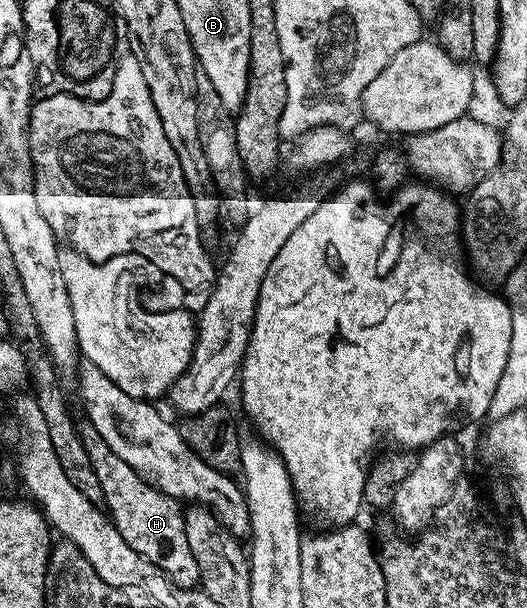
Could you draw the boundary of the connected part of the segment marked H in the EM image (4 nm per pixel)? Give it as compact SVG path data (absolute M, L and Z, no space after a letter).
M84 428L81 436L89 451L93 471L97 471L97 479L101 483L103 505L121 539L125 539L125 543L129 543L129 547L133 547L137 555L149 559L149 563L157 566L177 587L196 588L199 585L197 559L193 559L189 539L185 539L184 510L180 502L150 484L143 474L129 467L125 459L113 455L113 451L109 451L95 429Z

